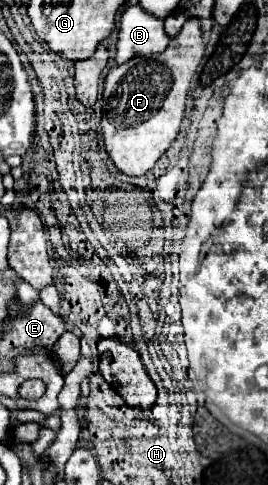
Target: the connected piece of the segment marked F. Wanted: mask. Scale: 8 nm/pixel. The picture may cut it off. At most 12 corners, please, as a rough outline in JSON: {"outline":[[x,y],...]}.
{"outline":[[199,20],[111,68],[101,130],[143,176],[177,138],[205,52]]}

